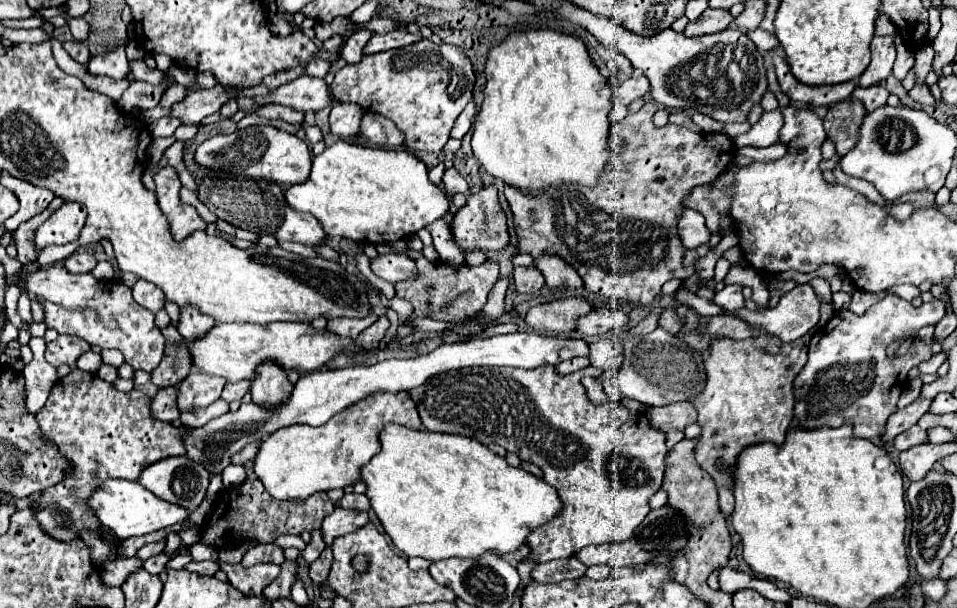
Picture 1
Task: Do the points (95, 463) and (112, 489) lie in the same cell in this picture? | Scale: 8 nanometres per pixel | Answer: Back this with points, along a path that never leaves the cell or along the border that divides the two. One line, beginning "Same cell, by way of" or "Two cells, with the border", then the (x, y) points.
Two cells, with the border (104, 530), (103, 524), (99, 522), (97, 515), (89, 506), (90, 497), (107, 480), (123, 479), (138, 481)

